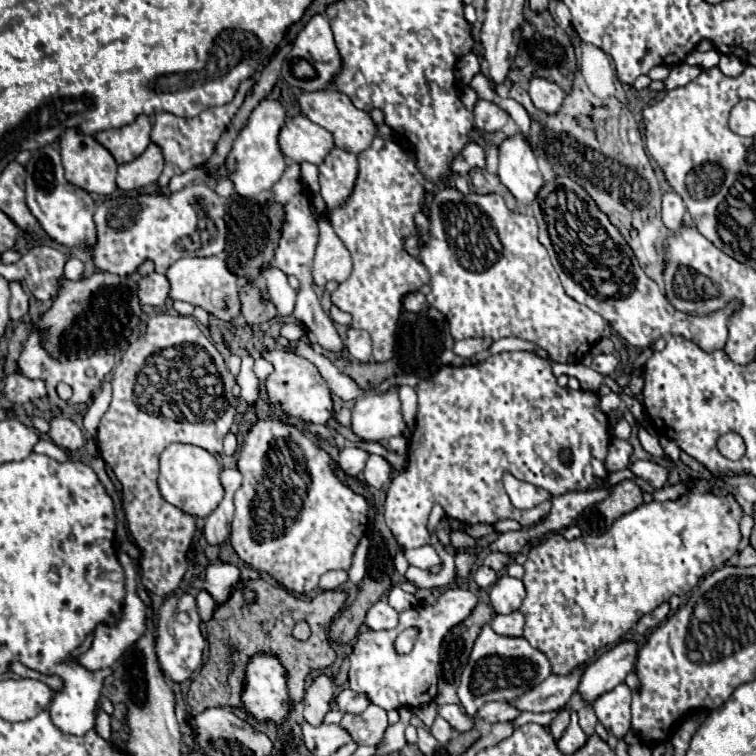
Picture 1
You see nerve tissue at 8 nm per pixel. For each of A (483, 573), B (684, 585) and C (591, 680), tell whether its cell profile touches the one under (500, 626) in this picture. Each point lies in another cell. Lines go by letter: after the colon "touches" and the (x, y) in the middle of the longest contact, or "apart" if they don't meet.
A: apart
B: touches (524, 621)
C: apart

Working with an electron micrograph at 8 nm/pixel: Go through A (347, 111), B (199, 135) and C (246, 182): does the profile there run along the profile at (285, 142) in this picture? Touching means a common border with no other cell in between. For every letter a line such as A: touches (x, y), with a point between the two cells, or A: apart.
A: touches (320, 126)
B: apart
C: touches (277, 139)

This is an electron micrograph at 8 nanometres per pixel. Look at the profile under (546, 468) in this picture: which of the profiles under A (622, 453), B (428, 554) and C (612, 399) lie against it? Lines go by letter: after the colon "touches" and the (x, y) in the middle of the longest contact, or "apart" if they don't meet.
A: touches (606, 456)
B: touches (416, 547)
C: touches (600, 408)

